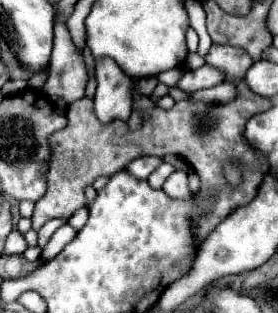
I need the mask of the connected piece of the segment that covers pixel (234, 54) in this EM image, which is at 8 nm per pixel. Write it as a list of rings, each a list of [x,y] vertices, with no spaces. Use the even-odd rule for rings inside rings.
[[[219,44],[211,46],[209,54],[205,56],[205,62],[219,68],[225,74],[225,82],[231,84],[235,84],[235,80],[243,80],[245,72],[253,64],[247,52],[241,52],[235,46],[219,46]]]

